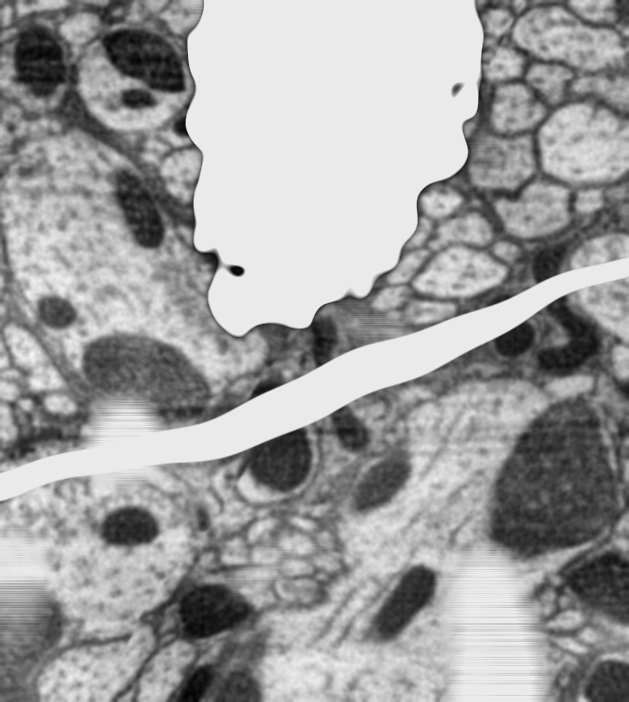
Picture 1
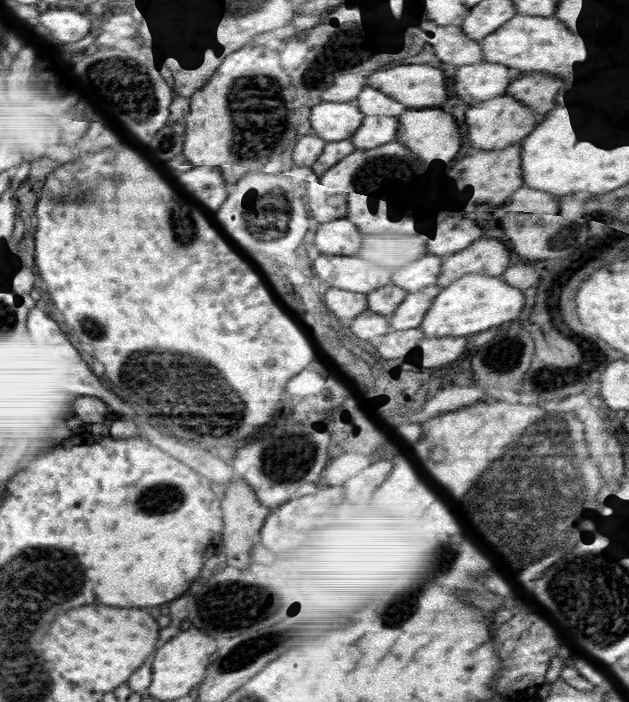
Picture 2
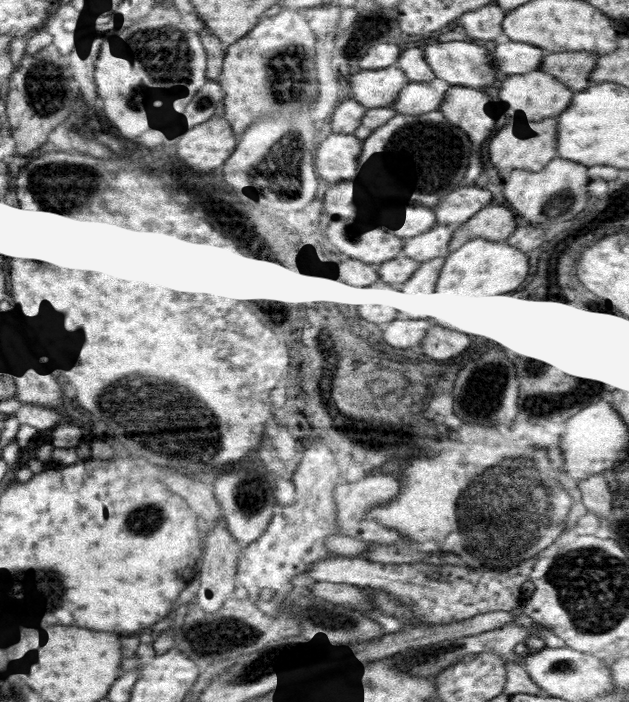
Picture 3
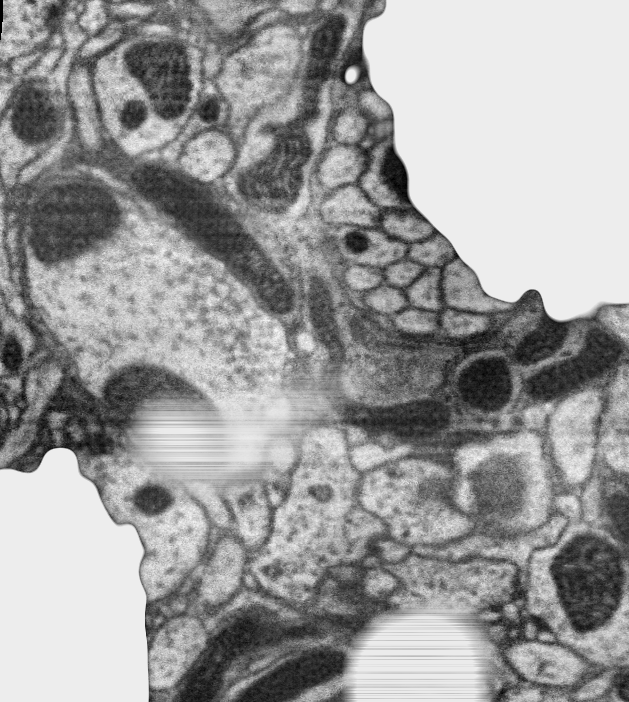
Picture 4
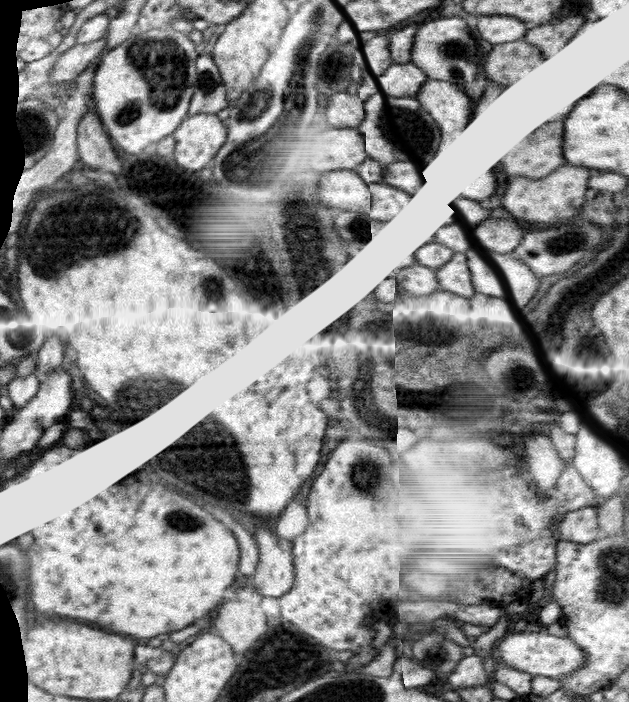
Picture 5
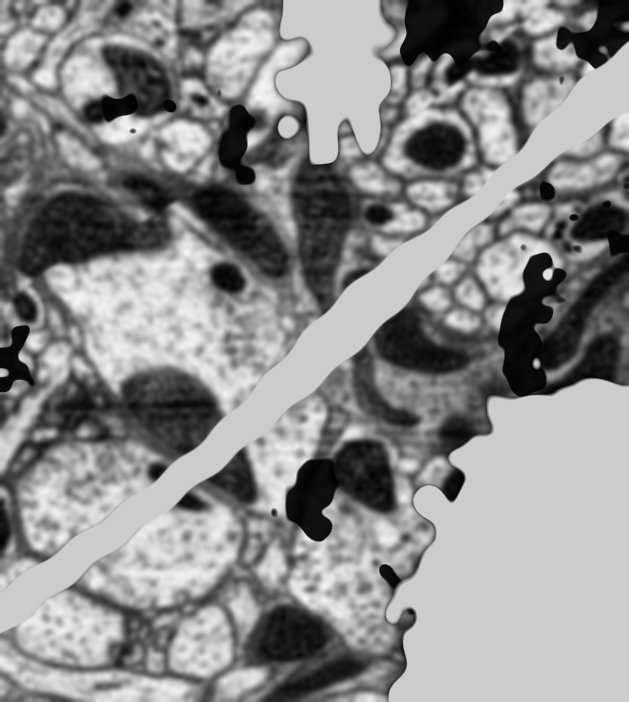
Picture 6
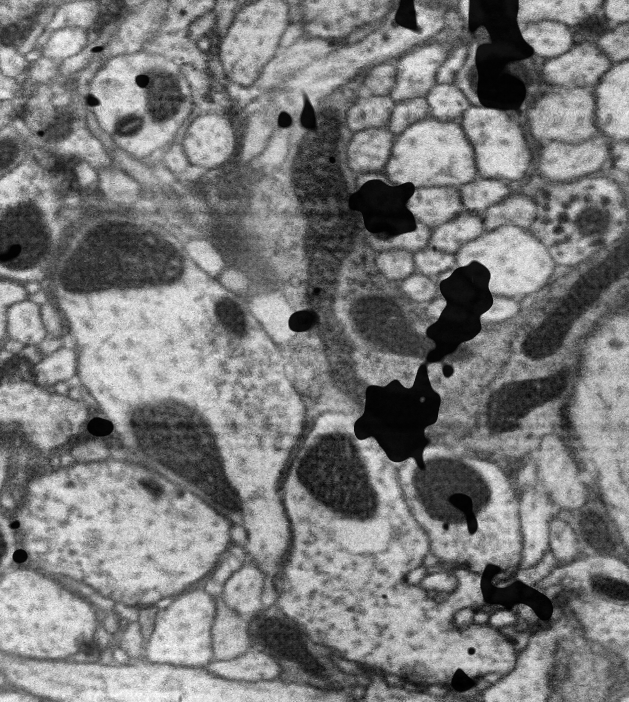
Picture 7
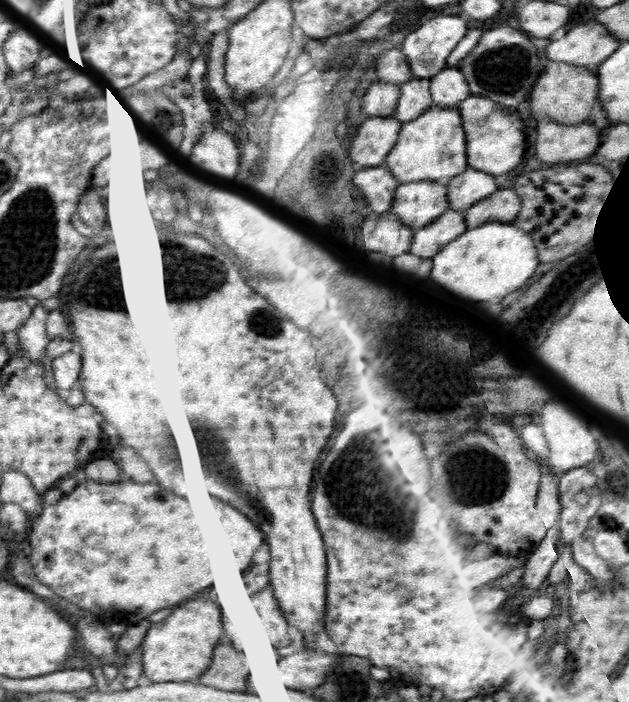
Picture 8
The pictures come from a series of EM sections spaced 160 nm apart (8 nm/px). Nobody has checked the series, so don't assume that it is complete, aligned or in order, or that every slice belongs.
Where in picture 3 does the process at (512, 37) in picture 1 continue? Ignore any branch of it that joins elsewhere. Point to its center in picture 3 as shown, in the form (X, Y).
(557, 24)

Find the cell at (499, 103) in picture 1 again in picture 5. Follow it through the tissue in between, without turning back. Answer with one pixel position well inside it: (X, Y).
(517, 64)

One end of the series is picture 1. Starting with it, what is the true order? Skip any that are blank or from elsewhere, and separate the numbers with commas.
1, 2, 3, 4, 5, 6, 7, 8

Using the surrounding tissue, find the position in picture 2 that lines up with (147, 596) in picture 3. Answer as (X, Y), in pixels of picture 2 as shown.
(173, 569)

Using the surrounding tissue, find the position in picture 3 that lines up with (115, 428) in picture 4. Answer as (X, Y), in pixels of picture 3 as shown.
(112, 443)

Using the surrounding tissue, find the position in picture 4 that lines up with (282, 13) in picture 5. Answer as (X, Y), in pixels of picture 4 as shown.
(290, 30)

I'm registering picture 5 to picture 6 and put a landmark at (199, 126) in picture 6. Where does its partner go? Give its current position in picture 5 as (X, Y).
(211, 114)

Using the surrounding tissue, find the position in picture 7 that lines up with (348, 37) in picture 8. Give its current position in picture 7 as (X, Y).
(347, 50)

